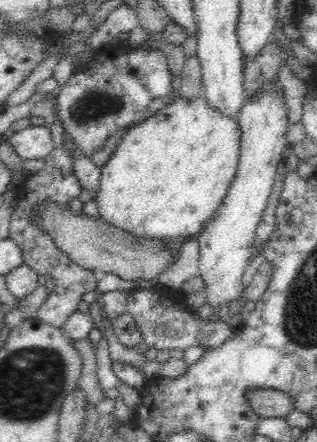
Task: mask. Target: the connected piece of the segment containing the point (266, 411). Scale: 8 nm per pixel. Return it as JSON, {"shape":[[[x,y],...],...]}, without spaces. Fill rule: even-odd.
{"shape":[[[252,389],[245,396],[253,411],[260,418],[282,418],[293,408],[293,400],[287,392],[274,389]]]}

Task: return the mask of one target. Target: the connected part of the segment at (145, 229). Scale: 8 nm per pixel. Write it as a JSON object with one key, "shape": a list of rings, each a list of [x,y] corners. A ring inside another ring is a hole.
{"shape":[[[203,95],[196,98],[179,98],[176,97],[173,103],[168,103],[164,108],[157,110],[152,116],[149,116],[141,123],[130,126],[126,134],[122,136],[122,140],[118,143],[111,157],[101,166],[101,175],[98,185],[98,192],[92,199],[98,207],[99,218],[104,222],[108,222],[116,228],[120,228],[134,237],[164,240],[187,239],[193,238],[199,234],[204,228],[204,224],[214,216],[216,209],[220,206],[222,199],[226,196],[227,190],[235,178],[237,164],[240,154],[240,127],[236,118],[230,118],[227,114],[218,112],[210,104]]]}

